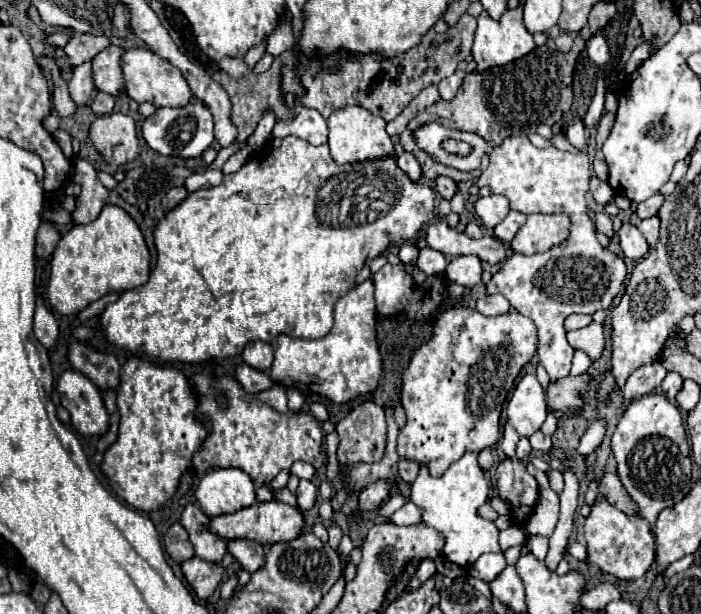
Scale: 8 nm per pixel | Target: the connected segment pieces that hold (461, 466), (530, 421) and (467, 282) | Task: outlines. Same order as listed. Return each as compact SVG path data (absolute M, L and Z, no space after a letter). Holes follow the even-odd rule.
M464 453L464 457L454 461L448 467L448 471L440 477L432 477L428 473L428 467L422 465L416 481L412 483L410 501L414 501L418 507L422 507L423 523L441 531L467 520L486 517L493 512L494 509L486 503L488 491L490 491L488 481L484 479L484 471L480 469L480 465L476 461L476 453ZM478 507L480 507L480 515L478 515Z
M524 375L508 401L508 423L520 437L530 437L542 427L546 415L546 397L536 375Z
M460 255L460 257L454 257L446 271L444 271L444 277L448 281L456 281L464 287L474 287L480 283L480 277L482 277L482 263L476 255Z

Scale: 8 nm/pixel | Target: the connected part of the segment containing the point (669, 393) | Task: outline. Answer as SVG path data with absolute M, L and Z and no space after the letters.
M668 373L666 377L664 377L664 381L662 381L662 385L660 385L660 389L664 391L664 395L668 397L668 399L674 399L676 397L676 393L682 389L682 377L678 375L678 373Z

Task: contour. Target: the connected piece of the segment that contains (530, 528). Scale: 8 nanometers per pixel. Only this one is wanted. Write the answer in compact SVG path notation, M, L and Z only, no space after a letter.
M526 463L526 471L530 475L536 477L538 487L540 487L540 501L532 513L532 517L528 519L524 533L528 537L532 535L542 535L542 537L550 537L556 523L558 523L558 495L550 489L548 485L548 477L544 471L538 471L532 463Z

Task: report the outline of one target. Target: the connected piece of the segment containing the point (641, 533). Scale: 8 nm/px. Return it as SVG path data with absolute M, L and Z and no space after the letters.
M596 497L590 515L586 517L586 543L588 543L588 565L596 565L600 571L612 573L618 579L638 579L654 563L654 535L650 523L640 515L628 515L610 505L604 497Z

